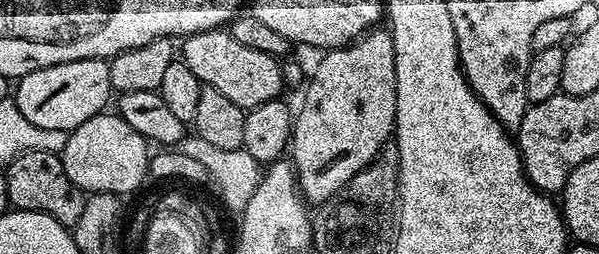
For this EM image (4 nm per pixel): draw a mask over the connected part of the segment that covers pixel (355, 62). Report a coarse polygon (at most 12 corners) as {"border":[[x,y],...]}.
{"border":[[393,39],[328,49],[289,146],[328,201],[392,140]]}

